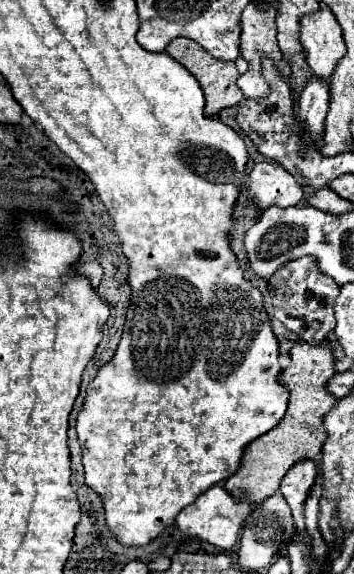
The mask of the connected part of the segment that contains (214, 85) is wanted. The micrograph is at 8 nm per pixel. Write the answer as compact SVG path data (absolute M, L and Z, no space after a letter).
M179 37L179 39L173 39L169 43L169 47L165 49L173 59L177 59L187 71L191 71L191 75L199 81L203 93L205 93L205 115L207 117L213 117L215 113L219 113L221 109L225 107L233 107L233 105L239 105L241 99L243 99L243 93L241 89L235 85L237 77L239 77L239 71L235 69L235 63L231 61L217 61L215 57L209 57L205 53L205 49L201 49L201 45L197 45L195 41L189 41L185 37Z

